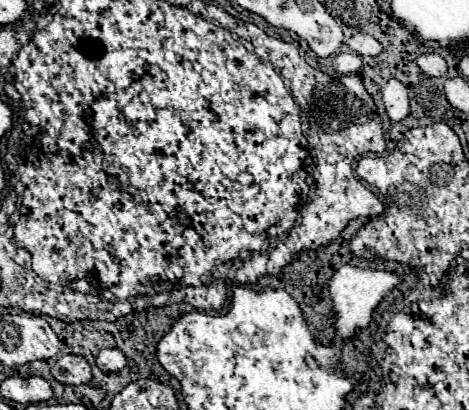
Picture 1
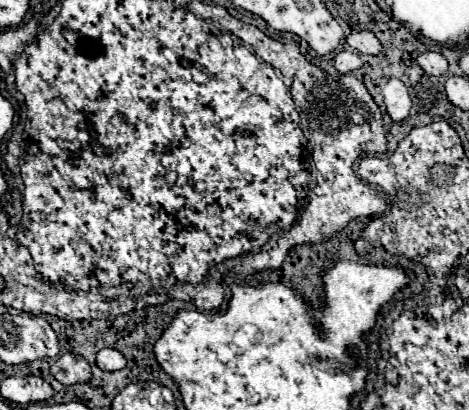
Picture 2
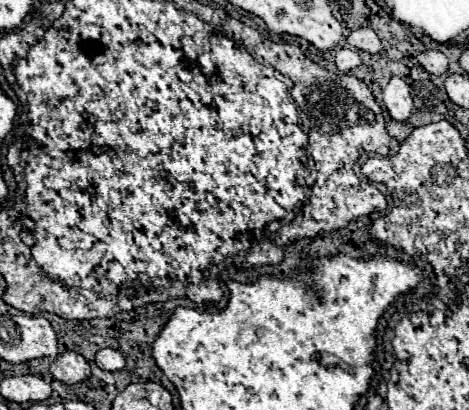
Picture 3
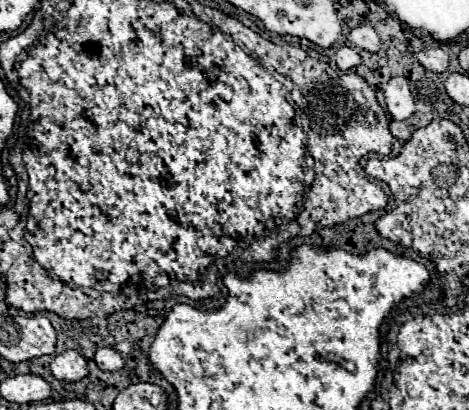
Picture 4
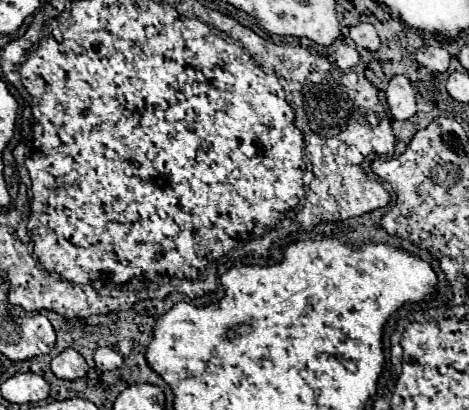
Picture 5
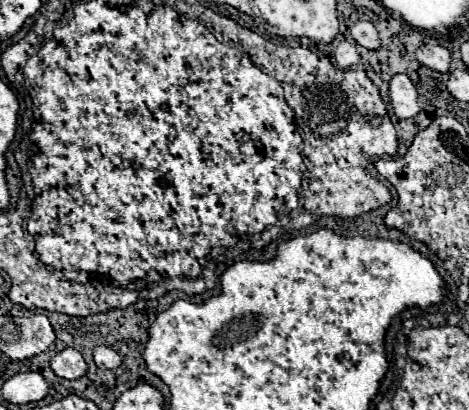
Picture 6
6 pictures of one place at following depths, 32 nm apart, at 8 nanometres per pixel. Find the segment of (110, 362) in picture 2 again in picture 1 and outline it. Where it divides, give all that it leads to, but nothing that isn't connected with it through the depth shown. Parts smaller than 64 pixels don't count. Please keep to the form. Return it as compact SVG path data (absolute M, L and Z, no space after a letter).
M112 348L112 350L100 350L100 354L96 358L96 364L104 372L118 372L118 370L122 370L126 366L126 358L116 348Z

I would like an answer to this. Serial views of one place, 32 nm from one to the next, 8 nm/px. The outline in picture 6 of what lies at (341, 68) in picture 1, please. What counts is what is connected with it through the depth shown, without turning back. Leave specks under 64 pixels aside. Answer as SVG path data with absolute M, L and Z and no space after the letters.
M340 40L336 44L334 58L336 58L336 64L340 68L350 68L350 66L354 66L354 64L360 62L360 54L358 54L356 46L352 42L348 42L348 40Z

